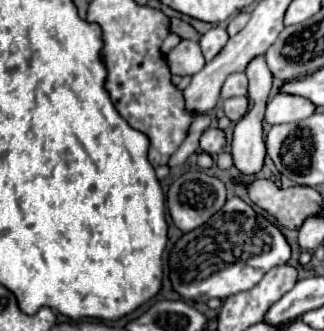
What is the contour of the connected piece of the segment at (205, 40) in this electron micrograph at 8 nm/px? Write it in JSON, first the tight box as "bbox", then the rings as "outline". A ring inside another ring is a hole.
{"bbox":[200,25,228,61],"outline":[[[222,25],[212,27],[208,33],[204,33],[200,37],[200,47],[202,47],[202,55],[206,57],[206,61],[214,59],[222,51],[222,47],[226,43],[228,43],[228,33],[226,33],[226,29]]]}

